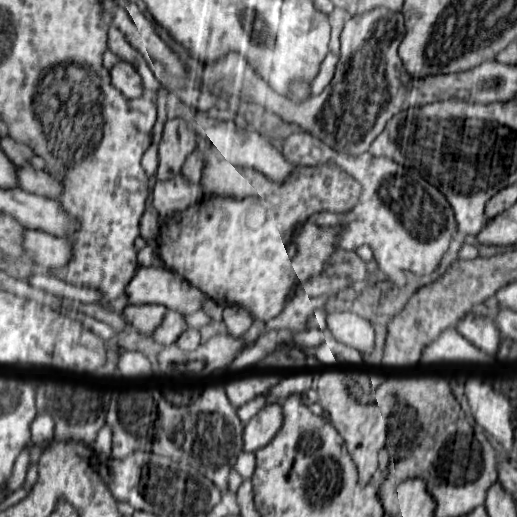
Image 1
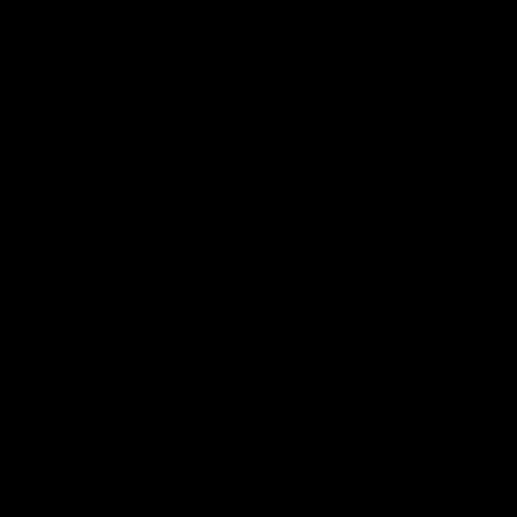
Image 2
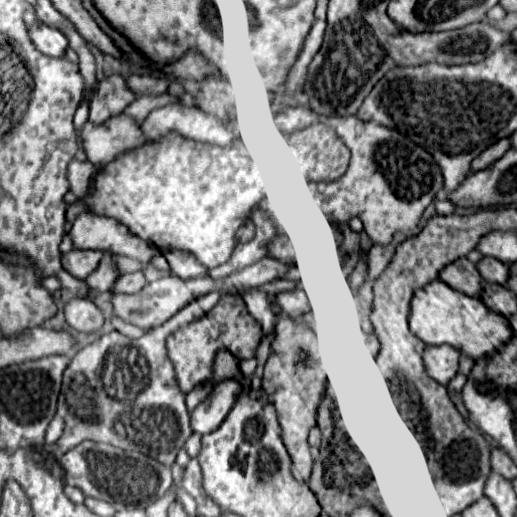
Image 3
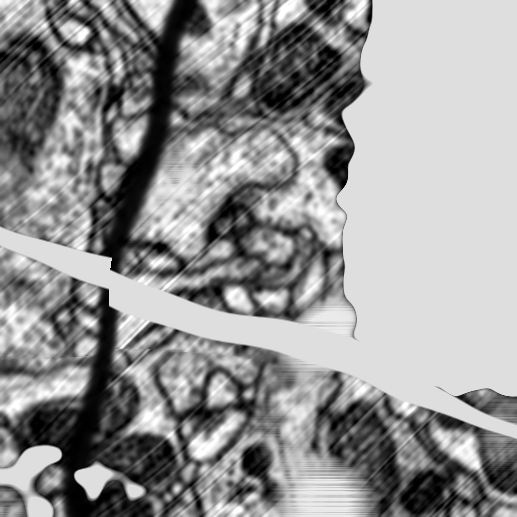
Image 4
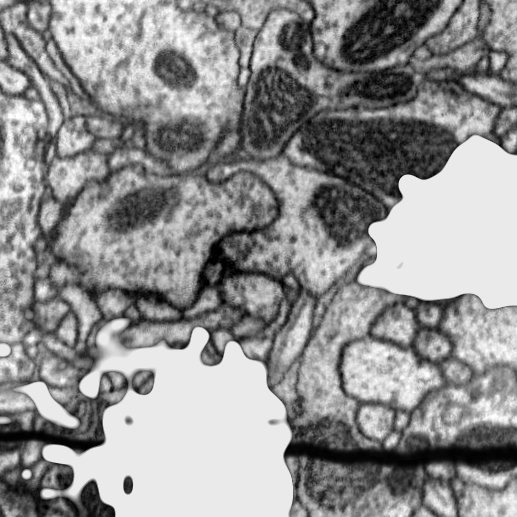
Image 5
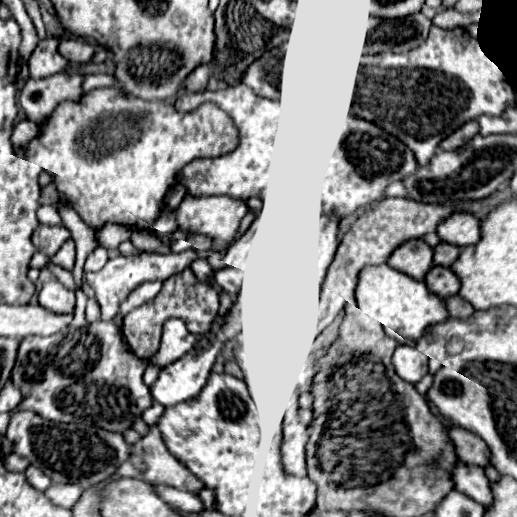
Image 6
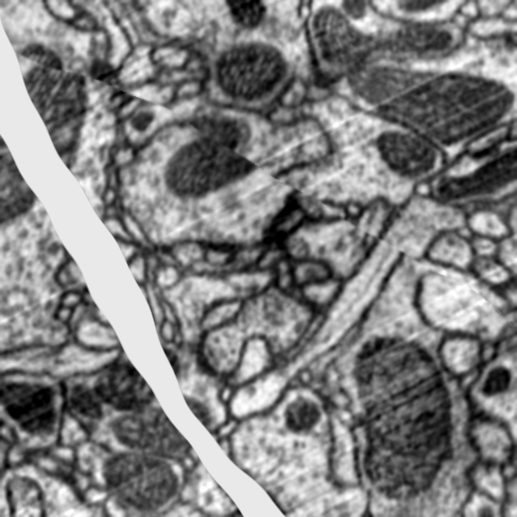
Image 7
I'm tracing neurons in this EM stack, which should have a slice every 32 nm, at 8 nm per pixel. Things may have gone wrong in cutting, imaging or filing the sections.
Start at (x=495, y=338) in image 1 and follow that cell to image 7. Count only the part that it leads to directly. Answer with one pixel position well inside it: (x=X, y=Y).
(x=453, y=250)

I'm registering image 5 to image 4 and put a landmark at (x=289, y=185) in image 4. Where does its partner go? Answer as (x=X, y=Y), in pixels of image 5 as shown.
(x=276, y=228)

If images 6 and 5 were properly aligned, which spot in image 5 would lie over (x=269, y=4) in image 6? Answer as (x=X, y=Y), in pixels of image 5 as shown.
(x=307, y=72)

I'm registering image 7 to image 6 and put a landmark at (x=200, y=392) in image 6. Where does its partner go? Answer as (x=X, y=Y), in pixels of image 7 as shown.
(x=274, y=407)

